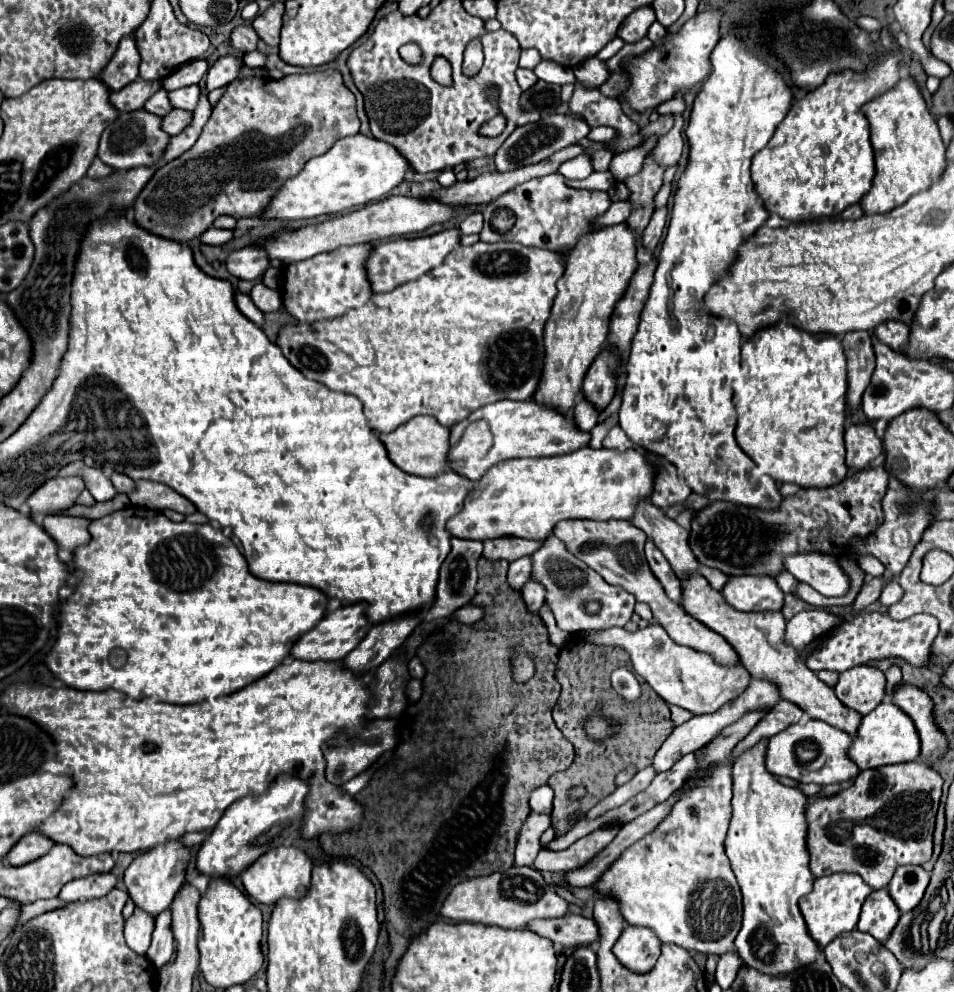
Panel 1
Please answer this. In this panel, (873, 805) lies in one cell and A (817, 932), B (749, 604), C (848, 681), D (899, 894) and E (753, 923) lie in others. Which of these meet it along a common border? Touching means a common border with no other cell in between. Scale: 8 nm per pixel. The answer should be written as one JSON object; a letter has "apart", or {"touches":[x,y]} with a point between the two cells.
{"A":{"touches":[848,872]},"B":"apart","C":"apart","D":{"touches":[898,867]},"E":{"touches":[806,840]}}

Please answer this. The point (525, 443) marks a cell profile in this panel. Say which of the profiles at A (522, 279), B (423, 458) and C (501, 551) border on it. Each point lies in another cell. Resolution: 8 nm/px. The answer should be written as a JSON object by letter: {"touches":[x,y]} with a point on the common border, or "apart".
{"A":{"touches":[489,403]},"B":{"touches":[448,449]},"C":"apart"}

